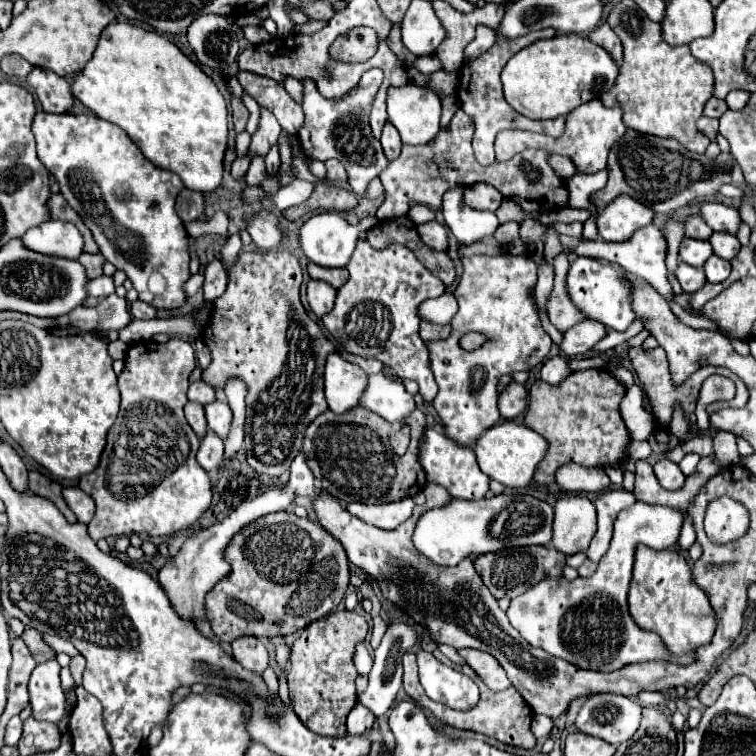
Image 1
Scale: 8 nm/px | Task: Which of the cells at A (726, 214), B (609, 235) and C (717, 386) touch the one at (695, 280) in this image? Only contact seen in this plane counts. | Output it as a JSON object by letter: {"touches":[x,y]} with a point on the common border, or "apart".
{"A":"apart","B":"apart","C":"apart"}

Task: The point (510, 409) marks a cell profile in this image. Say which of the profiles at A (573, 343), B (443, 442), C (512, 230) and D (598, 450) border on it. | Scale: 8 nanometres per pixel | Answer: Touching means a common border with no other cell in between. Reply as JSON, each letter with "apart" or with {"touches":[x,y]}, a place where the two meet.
{"A":"apart","B":"apart","C":"apart","D":{"touches":[527,402]}}

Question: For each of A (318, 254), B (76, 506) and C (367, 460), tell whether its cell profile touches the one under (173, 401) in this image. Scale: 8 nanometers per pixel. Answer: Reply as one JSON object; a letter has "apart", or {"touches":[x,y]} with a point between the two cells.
{"A":"apart","B":{"touches":[92,500]},"C":"apart"}

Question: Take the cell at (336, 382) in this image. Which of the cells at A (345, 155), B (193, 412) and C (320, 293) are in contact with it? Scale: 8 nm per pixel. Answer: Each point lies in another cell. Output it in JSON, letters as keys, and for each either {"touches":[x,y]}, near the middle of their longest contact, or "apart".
{"A":"apart","B":"apart","C":"apart"}

